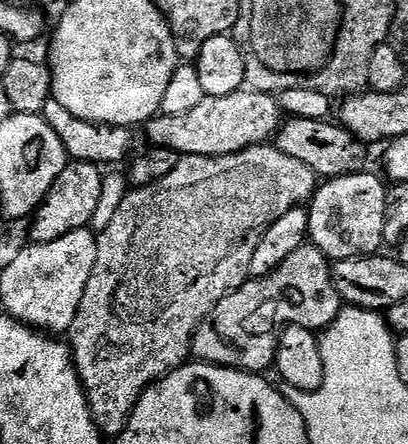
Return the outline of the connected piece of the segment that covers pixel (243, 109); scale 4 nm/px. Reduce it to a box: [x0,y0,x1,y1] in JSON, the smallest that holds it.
[144,90,284,156]

